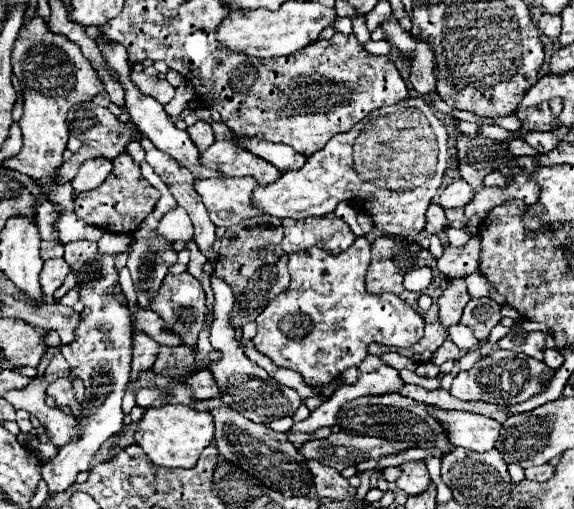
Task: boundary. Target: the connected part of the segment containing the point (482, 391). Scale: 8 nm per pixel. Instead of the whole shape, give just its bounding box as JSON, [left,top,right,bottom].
[451,350,555,406]

